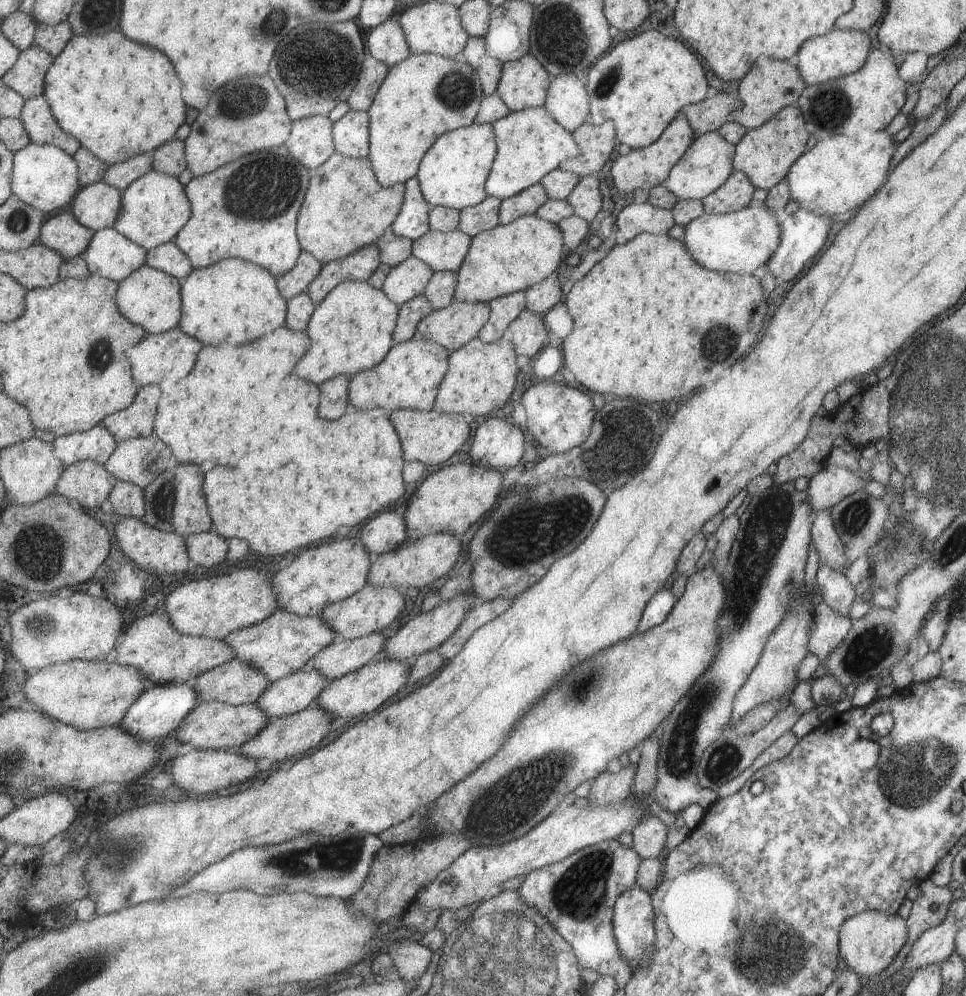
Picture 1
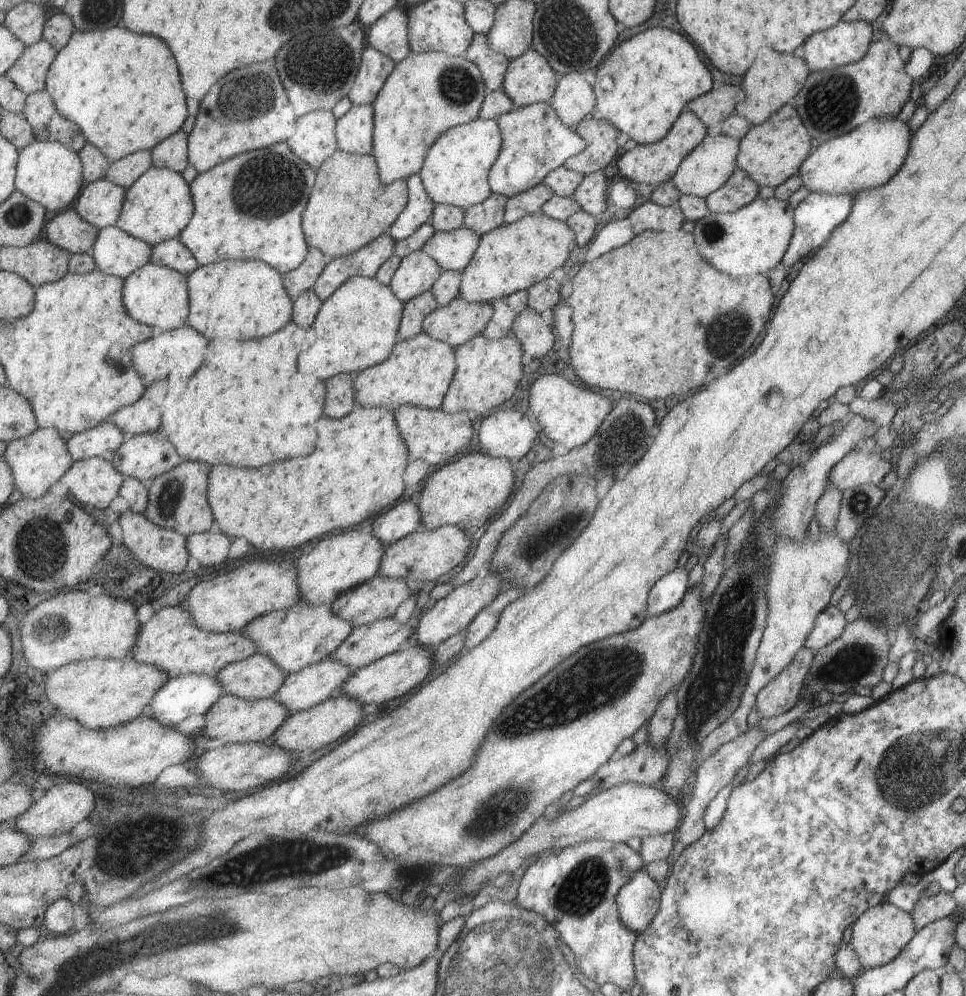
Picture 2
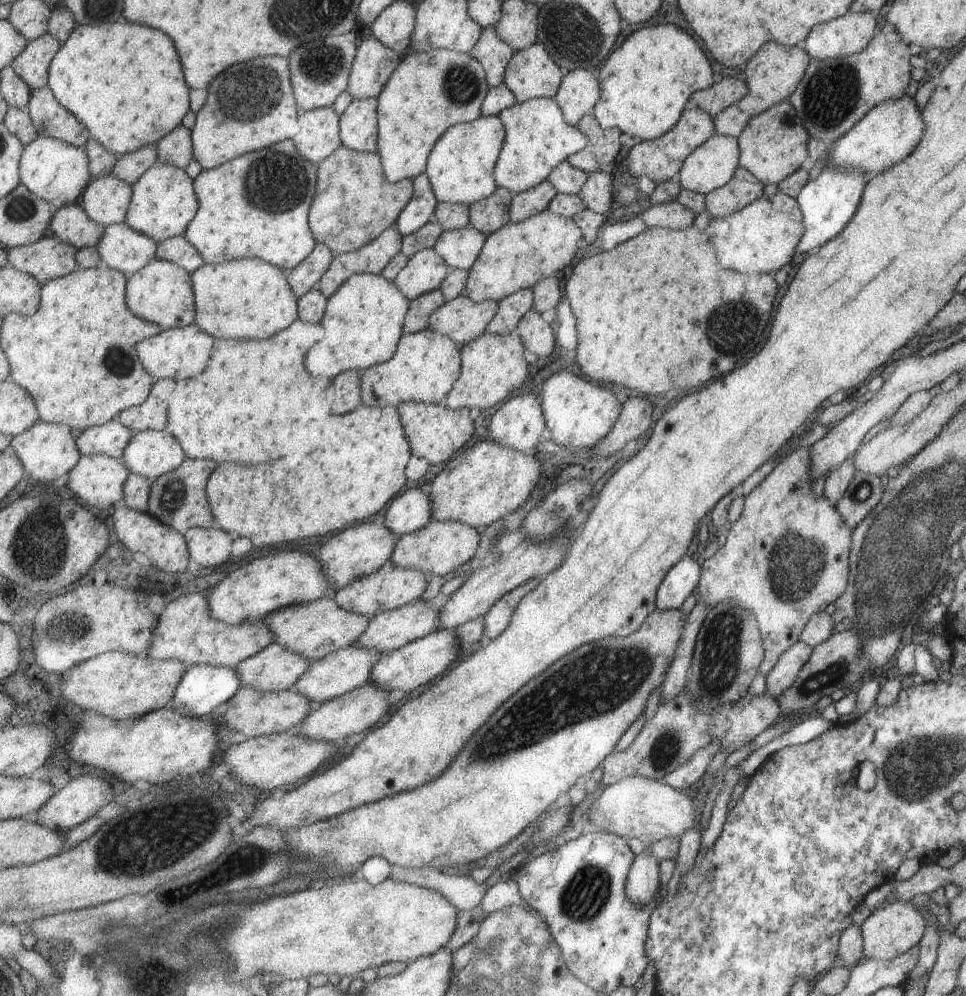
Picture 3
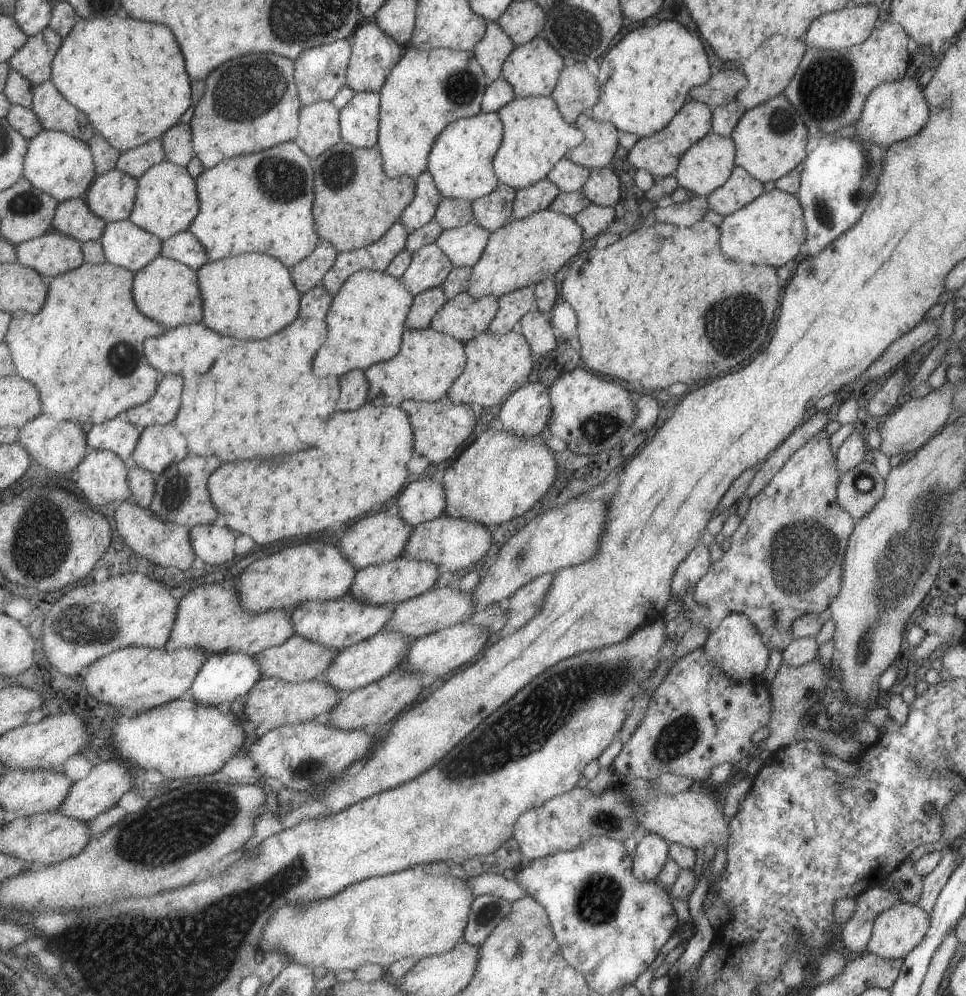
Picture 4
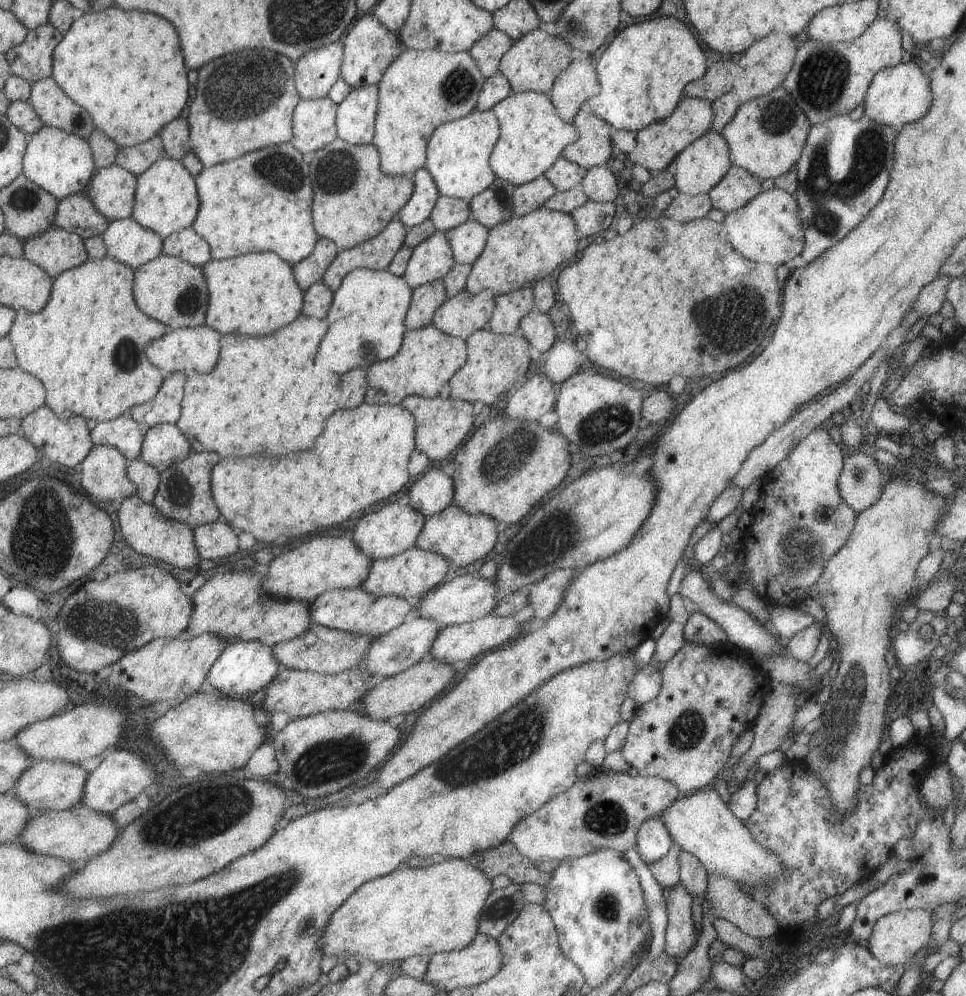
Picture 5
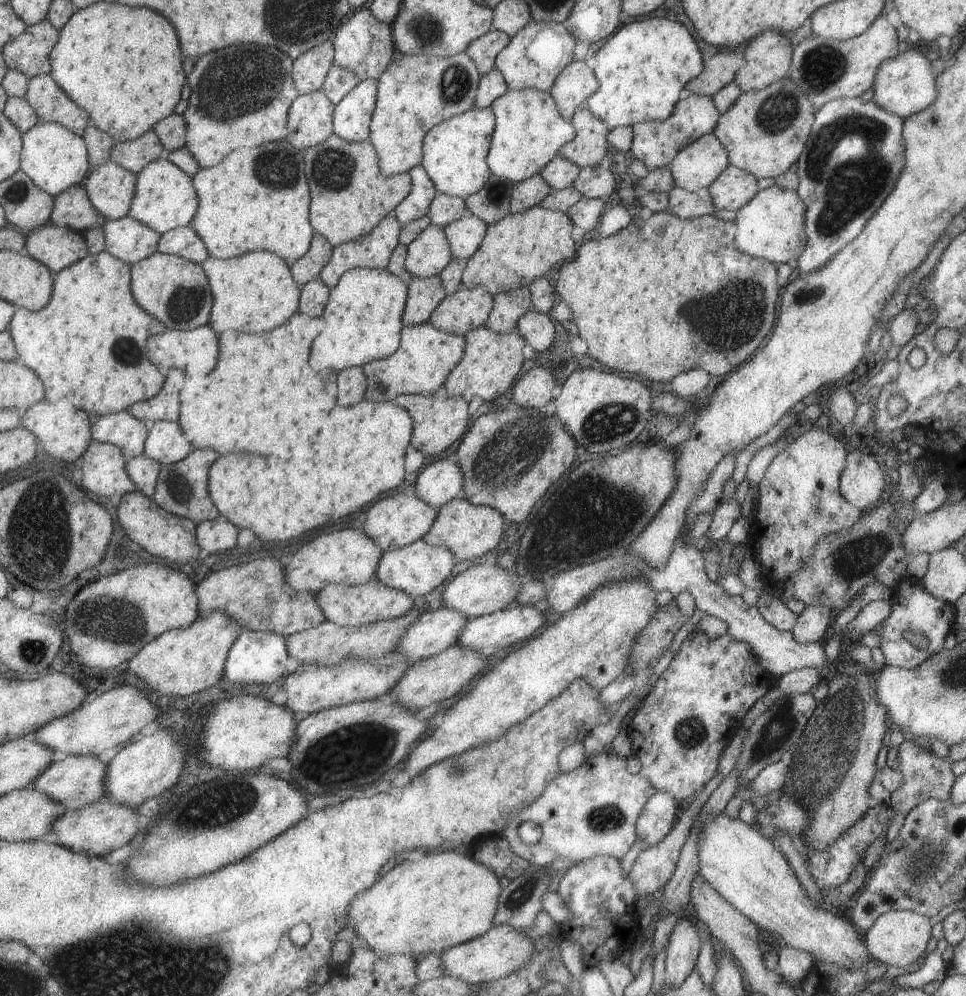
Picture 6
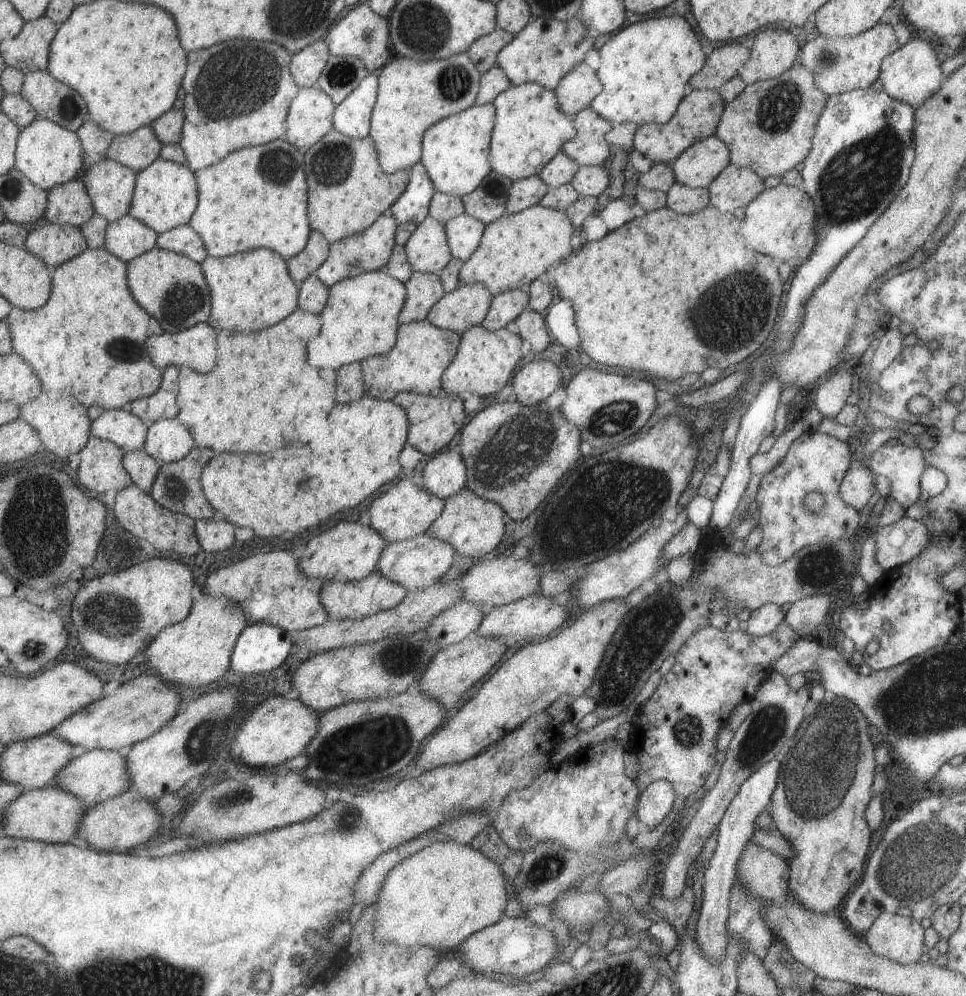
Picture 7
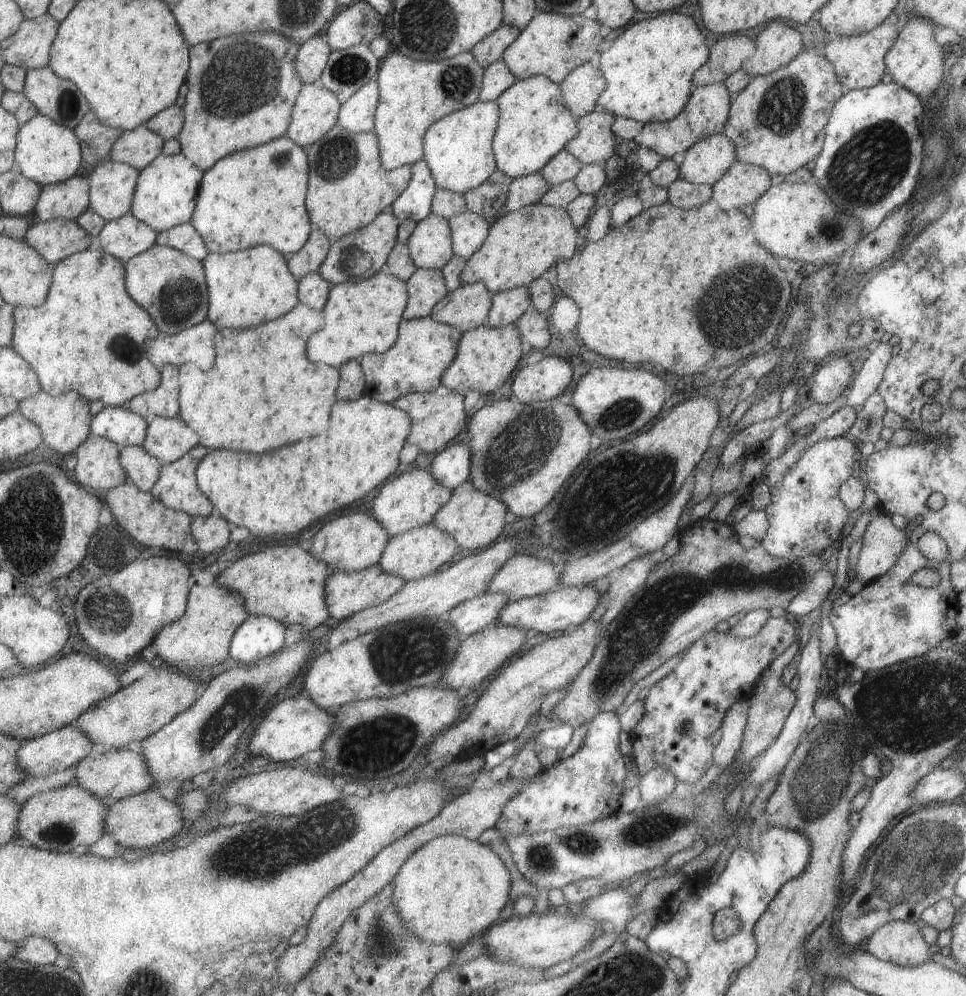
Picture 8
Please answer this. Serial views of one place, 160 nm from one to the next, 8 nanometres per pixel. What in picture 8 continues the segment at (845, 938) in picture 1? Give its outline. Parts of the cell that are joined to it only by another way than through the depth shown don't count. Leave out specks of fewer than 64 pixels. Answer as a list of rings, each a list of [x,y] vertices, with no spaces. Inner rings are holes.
[[[897,919],[877,927],[862,947],[875,958],[899,966],[912,967],[931,960],[920,928]]]

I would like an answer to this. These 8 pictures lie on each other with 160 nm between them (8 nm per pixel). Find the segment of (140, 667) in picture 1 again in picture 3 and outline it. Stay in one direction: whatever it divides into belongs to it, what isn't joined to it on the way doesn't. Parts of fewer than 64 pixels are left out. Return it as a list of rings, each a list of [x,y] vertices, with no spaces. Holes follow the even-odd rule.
[[[185,592],[183,596],[165,604],[162,612],[156,616],[157,622],[145,656],[155,660],[179,661],[188,667],[213,665],[234,669],[238,662],[257,654],[262,648],[274,642],[274,634],[269,632],[262,620],[228,625],[211,618],[206,608],[204,592]]]

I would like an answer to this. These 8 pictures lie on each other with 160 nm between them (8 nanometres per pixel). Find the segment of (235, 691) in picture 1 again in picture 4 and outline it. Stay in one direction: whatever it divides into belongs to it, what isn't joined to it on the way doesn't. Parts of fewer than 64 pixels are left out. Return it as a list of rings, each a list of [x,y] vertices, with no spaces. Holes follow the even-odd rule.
[[[293,634],[291,638],[285,640],[285,643],[255,654],[253,660],[257,662],[263,677],[279,678],[283,682],[297,683],[314,680],[319,674],[323,674],[337,654],[339,654],[339,650],[335,650],[335,648],[325,648],[319,642],[311,642],[311,640],[301,638],[299,634]]]

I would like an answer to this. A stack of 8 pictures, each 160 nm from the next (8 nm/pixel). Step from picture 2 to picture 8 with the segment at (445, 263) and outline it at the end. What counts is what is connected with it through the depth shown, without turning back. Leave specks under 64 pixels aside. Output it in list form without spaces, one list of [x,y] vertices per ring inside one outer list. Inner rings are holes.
[[[465,211],[448,218],[454,255],[468,259],[485,240],[490,224],[482,216]]]

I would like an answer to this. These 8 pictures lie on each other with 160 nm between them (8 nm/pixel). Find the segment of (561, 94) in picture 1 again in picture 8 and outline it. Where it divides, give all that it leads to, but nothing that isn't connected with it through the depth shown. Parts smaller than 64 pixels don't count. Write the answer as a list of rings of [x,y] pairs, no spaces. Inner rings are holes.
[[[587,62],[570,70],[558,85],[566,107],[577,119],[593,110],[597,97],[605,90],[606,80],[597,67]]]

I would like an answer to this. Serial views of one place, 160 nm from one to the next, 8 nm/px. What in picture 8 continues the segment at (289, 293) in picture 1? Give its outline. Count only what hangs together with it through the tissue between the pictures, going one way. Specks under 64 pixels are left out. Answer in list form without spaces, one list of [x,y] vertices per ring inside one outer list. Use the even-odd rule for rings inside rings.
[[[313,226],[305,244],[297,252],[286,256],[289,272],[296,281],[303,275],[317,272],[328,253],[330,240],[322,230]]]

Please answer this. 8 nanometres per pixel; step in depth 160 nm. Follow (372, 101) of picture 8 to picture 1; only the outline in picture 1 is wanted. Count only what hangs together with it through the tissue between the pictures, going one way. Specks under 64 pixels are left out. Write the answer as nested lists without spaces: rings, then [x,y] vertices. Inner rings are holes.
[[[348,111],[332,122],[332,141],[335,152],[344,157],[362,159],[368,156],[367,111]]]

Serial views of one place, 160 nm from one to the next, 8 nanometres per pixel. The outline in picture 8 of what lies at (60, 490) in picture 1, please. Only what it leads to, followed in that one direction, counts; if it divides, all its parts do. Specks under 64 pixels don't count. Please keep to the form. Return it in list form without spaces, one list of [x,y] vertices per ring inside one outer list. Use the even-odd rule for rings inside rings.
[[[89,435],[73,452],[76,465],[73,469],[74,480],[88,490],[109,490],[128,481],[125,471],[119,462],[120,451],[110,440]]]

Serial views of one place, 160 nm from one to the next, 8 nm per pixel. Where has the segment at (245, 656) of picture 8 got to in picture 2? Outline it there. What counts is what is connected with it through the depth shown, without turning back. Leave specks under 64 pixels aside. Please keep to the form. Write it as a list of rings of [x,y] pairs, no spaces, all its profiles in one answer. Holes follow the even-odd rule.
[[[181,674],[174,678],[168,679],[149,700],[146,716],[157,720],[163,726],[174,728],[185,718],[190,716],[199,716],[205,714],[209,710],[209,706],[213,706],[217,702],[217,698],[221,696],[221,684],[209,676],[209,674]]]

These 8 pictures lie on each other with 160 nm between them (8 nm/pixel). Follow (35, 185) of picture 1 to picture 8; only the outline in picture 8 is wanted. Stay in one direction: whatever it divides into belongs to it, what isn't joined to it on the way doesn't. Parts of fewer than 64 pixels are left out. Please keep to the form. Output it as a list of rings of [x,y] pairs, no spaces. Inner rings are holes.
[[[37,114],[19,126],[14,160],[21,174],[33,182],[41,186],[65,182],[75,174],[81,159],[80,144],[75,133],[64,126],[55,124],[50,118]]]

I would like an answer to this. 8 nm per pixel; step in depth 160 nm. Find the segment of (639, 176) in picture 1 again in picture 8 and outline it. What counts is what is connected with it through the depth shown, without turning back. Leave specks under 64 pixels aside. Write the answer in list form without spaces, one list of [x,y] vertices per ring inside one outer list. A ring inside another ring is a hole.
[[[723,83],[697,85],[675,118],[667,122],[655,121],[644,124],[633,141],[638,146],[644,146],[657,153],[663,159],[670,159],[675,152],[685,152],[694,142],[721,133],[728,117],[730,102],[731,96]]]

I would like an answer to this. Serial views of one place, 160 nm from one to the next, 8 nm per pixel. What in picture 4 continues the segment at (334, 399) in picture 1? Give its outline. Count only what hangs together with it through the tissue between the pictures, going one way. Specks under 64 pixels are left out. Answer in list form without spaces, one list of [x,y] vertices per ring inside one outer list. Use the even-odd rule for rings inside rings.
[[[351,370],[339,376],[338,380],[341,394],[337,400],[337,410],[342,412],[355,411],[366,403],[368,383],[363,371]]]

